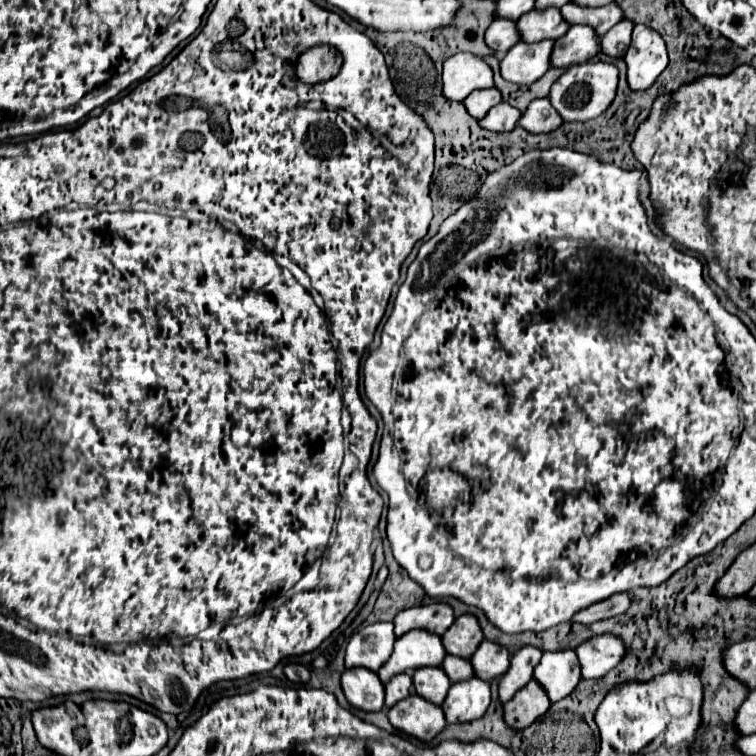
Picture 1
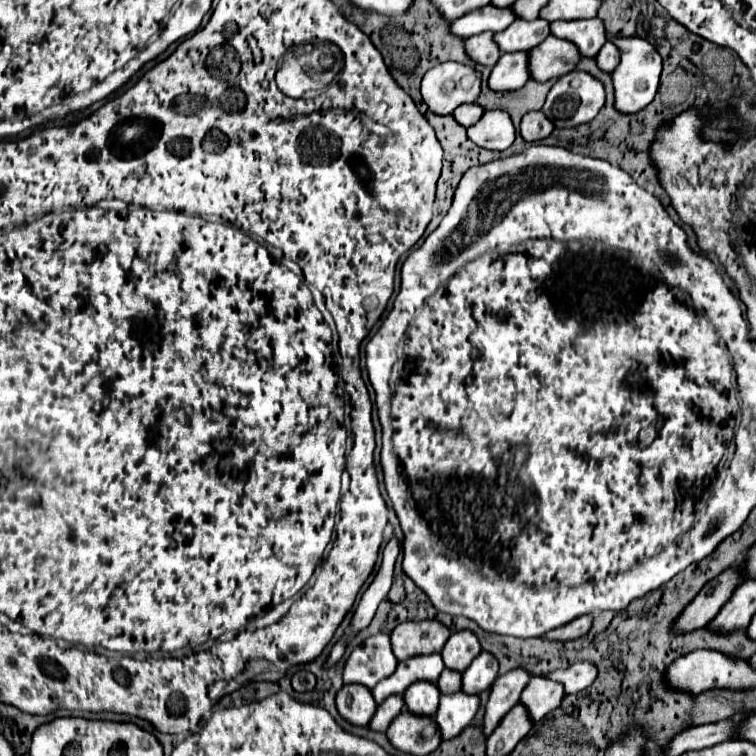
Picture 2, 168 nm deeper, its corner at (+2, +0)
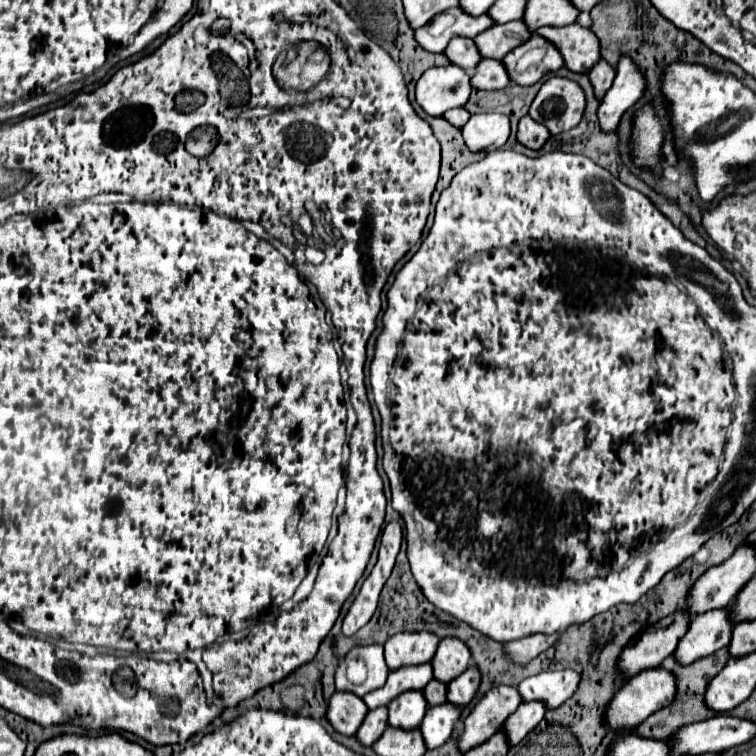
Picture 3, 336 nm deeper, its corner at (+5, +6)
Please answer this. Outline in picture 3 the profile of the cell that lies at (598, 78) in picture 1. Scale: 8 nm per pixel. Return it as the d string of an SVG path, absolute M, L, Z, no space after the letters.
M551 76L537 92L529 116L549 128L553 136L575 128L585 110L585 94L577 82Z

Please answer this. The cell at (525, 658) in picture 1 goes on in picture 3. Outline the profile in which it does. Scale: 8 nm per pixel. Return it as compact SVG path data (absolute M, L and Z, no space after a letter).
M497 686L491 688L465 718L465 730L457 742L459 752L467 752L483 742L487 742L493 734L497 734L505 720L517 710L517 688L513 686Z

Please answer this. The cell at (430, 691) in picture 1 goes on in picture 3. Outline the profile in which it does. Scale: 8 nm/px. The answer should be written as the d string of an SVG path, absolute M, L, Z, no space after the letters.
M403 692L401 696L397 696L397 700L393 700L387 706L387 710L389 710L389 718L387 718L389 726L411 730L411 728L419 728L427 712L427 704L423 692Z

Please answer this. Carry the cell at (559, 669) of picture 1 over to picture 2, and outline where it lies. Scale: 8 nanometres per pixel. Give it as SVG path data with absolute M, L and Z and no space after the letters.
M536 674L536 676L530 678L530 682L524 688L520 700L528 708L530 718L534 722L538 722L550 710L560 706L562 698L564 698L564 686L560 682L554 682L544 674Z

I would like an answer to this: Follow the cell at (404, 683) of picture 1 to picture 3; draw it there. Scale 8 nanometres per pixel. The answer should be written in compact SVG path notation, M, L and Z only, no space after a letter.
M375 708L365 716L361 728L357 730L357 740L363 746L373 746L385 732L385 728L387 728L387 708Z

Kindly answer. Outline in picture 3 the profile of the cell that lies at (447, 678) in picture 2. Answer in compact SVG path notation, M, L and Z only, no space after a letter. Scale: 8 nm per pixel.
M431 680L425 690L423 690L423 696L427 700L429 706L437 706L437 704L443 704L445 702L445 694L447 694L447 686L441 684L439 680Z

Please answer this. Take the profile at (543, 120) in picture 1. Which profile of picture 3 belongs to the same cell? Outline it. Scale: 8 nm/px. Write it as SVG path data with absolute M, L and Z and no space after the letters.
M525 116L519 122L519 130L517 130L517 140L531 150L539 150L547 140L549 140L549 130L543 124L533 122L529 116Z

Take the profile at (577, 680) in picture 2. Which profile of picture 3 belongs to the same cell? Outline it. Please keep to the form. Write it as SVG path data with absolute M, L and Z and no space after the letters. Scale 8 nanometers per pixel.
M559 670L559 672L541 672L531 678L525 678L517 686L517 690L521 702L543 702L545 710L555 710L567 698L573 696L577 684L579 684L577 672Z

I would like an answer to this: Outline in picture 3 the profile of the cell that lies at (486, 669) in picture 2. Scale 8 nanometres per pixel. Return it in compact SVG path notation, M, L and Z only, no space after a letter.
M467 668L461 676L457 676L453 682L447 684L447 702L461 708L467 706L479 688L479 680L481 676L477 676L473 668Z

